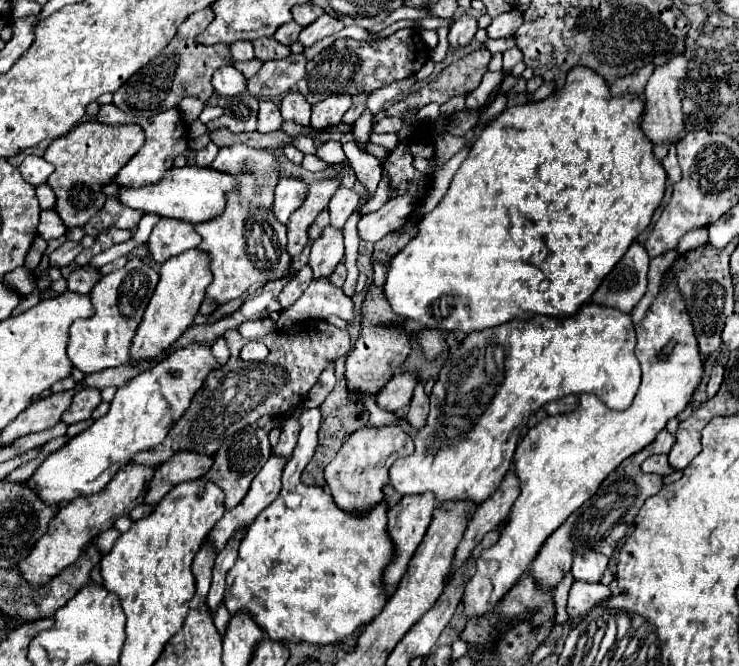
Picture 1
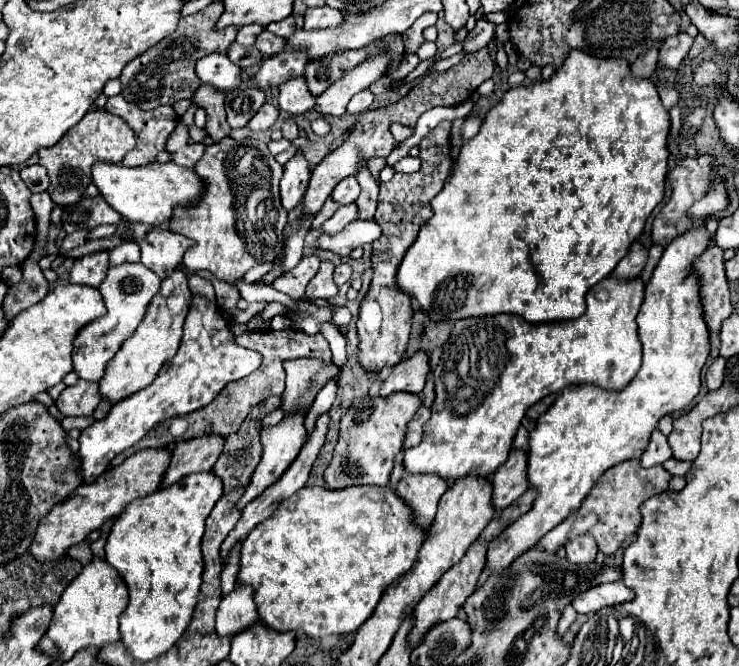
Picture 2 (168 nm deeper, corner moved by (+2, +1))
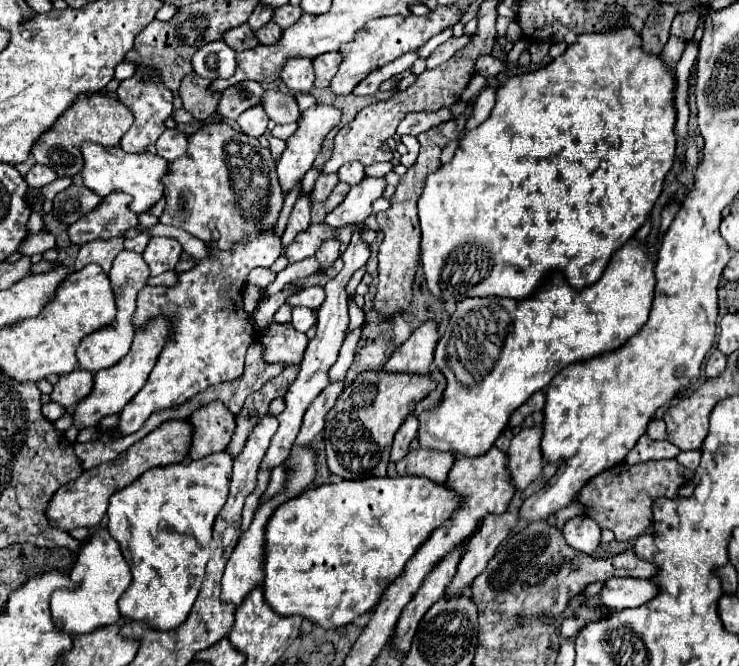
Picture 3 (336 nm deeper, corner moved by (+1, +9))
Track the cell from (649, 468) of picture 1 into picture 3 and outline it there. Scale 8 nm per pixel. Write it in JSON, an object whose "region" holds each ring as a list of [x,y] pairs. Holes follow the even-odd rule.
{"region":[[[682,451],[678,457],[676,457],[676,461],[680,463],[680,465],[684,465],[684,467],[688,467],[688,469],[696,469],[698,465],[700,465],[700,451]]]}

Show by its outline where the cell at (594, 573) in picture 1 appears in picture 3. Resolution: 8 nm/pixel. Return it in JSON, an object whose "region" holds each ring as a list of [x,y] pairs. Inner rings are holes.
{"region":[[[574,517],[564,523],[564,539],[570,547],[582,551],[582,553],[594,553],[594,549],[600,543],[600,527],[590,517]]]}

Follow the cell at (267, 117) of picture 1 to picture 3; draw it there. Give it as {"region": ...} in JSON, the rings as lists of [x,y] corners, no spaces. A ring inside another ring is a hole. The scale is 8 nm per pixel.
{"region":[[[256,105],[256,107],[248,109],[248,111],[244,111],[244,113],[236,119],[236,123],[240,125],[240,131],[242,131],[244,135],[248,135],[248,137],[260,137],[260,135],[264,135],[264,131],[266,131],[268,115],[264,113],[264,109],[262,109],[260,105]]]}

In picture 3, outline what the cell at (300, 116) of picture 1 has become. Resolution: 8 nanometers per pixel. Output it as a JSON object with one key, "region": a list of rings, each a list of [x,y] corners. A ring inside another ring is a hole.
{"region":[[[292,57],[292,61],[288,61],[288,65],[284,65],[280,79],[286,83],[286,87],[292,93],[310,93],[310,89],[314,87],[312,59]]]}

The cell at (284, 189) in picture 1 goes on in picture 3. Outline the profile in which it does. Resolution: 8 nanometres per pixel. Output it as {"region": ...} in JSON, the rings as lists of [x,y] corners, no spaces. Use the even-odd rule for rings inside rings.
{"region":[[[316,103],[314,107],[302,111],[300,119],[298,119],[298,129],[296,133],[286,141],[286,149],[282,153],[282,159],[278,163],[278,179],[282,185],[282,191],[288,193],[296,181],[300,181],[306,171],[312,167],[318,151],[322,149],[322,141],[326,139],[326,135],[340,123],[340,111],[334,105],[326,105],[326,103]]]}

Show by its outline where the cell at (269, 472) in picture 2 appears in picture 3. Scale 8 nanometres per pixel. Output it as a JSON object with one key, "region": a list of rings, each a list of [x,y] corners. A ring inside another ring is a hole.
{"region":[[[356,229],[354,235],[352,235],[352,241],[346,249],[346,253],[342,255],[342,261],[344,261],[344,269],[334,277],[330,279],[324,289],[326,289],[326,301],[322,303],[322,307],[318,309],[318,325],[316,325],[316,337],[308,343],[306,351],[304,351],[304,359],[300,363],[300,373],[296,377],[296,381],[290,385],[288,393],[286,393],[286,409],[284,413],[278,415],[278,431],[274,433],[272,441],[270,441],[270,447],[266,451],[266,457],[262,461],[262,469],[272,469],[276,465],[280,465],[284,461],[284,457],[288,457],[290,453],[290,447],[300,431],[300,425],[302,425],[302,417],[308,409],[308,405],[314,401],[316,393],[320,393],[330,381],[328,381],[328,369],[336,363],[336,357],[338,357],[338,351],[342,347],[342,341],[344,341],[344,331],[348,329],[348,293],[346,293],[346,283],[350,281],[352,273],[356,269],[360,269],[370,257],[370,245],[362,241],[362,231]]]}

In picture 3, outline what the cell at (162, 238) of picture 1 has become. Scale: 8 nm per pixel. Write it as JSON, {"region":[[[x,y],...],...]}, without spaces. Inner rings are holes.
{"region":[[[152,237],[142,257],[150,267],[150,275],[160,275],[164,271],[174,269],[174,265],[180,261],[180,253],[182,253],[182,247],[176,239]]]}

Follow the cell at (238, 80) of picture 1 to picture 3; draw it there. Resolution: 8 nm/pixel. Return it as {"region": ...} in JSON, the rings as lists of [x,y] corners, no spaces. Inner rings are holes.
{"region":[[[214,41],[200,47],[192,57],[192,67],[206,79],[228,79],[236,69],[236,51],[224,41]]]}

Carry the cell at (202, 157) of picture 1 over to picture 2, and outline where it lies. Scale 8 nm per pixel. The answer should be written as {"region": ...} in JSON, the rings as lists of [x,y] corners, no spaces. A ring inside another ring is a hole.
{"region":[[[179,119],[175,130],[171,133],[169,141],[167,141],[167,151],[173,153],[173,163],[193,169],[195,161],[199,161],[199,157],[203,157],[207,145],[188,143],[189,139],[188,127]]]}

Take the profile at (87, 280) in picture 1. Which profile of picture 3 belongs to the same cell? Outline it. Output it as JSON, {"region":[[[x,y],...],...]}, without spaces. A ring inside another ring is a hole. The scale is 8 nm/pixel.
{"region":[[[116,237],[112,241],[92,241],[84,247],[80,247],[74,269],[82,269],[88,263],[98,263],[104,271],[110,271],[112,261],[116,259],[116,255],[122,249],[124,249],[124,237]]]}

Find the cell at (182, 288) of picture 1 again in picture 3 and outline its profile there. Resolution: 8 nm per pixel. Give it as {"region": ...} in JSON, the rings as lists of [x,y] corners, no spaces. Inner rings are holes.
{"region":[[[156,317],[154,321],[150,321],[146,325],[148,329],[144,329],[142,333],[134,335],[132,347],[128,351],[128,355],[124,355],[124,359],[120,359],[116,365],[102,369],[94,375],[94,389],[88,397],[84,397],[82,401],[78,401],[70,413],[72,413],[72,425],[76,429],[84,429],[84,427],[96,427],[100,423],[102,417],[106,415],[114,415],[120,413],[124,409],[124,405],[142,389],[142,385],[146,383],[166,339],[170,337],[170,321],[164,317]]]}

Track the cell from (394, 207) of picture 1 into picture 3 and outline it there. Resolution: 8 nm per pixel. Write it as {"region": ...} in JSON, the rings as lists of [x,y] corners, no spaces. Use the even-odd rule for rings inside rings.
{"region":[[[326,223],[310,225],[306,231],[298,233],[296,239],[286,247],[286,259],[288,263],[298,263],[306,257],[312,257],[328,237],[338,237],[342,243],[348,243],[352,237],[352,229],[354,225],[348,225],[344,229],[332,229]]]}

